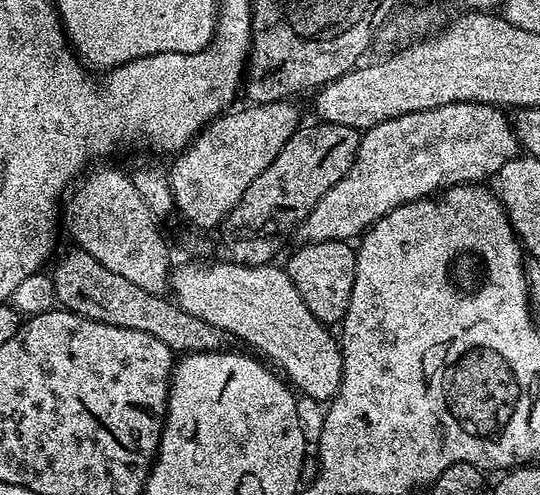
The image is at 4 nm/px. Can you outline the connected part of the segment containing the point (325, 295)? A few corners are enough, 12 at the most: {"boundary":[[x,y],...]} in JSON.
{"boundary":[[303,244],[285,264],[321,323],[342,321],[355,248]]}

